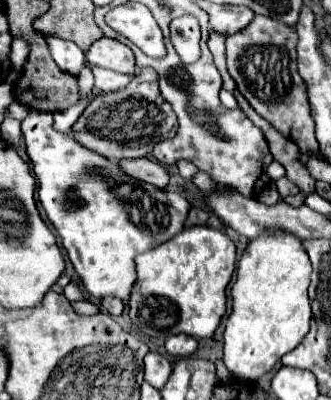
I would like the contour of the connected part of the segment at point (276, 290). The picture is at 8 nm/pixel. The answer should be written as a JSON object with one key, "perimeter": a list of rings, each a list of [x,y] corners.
{"perimeter":[[[273,233],[263,235],[261,239],[249,241],[237,269],[237,281],[231,289],[233,297],[233,313],[227,319],[225,325],[225,345],[223,345],[223,361],[227,369],[245,383],[255,383],[259,377],[269,373],[279,359],[293,351],[301,339],[309,331],[309,319],[311,319],[311,305],[307,297],[311,277],[311,261],[297,237],[291,237],[287,233]]]}

